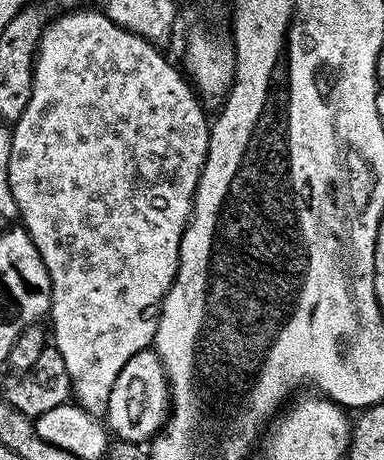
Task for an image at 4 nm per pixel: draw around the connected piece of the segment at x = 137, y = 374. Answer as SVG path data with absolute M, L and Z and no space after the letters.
M154 348L137 351L137 355L133 355L125 367L121 367L121 375L117 375L113 391L109 391L106 428L120 441L147 443L159 432L168 416L169 390L161 359L155 354Z

